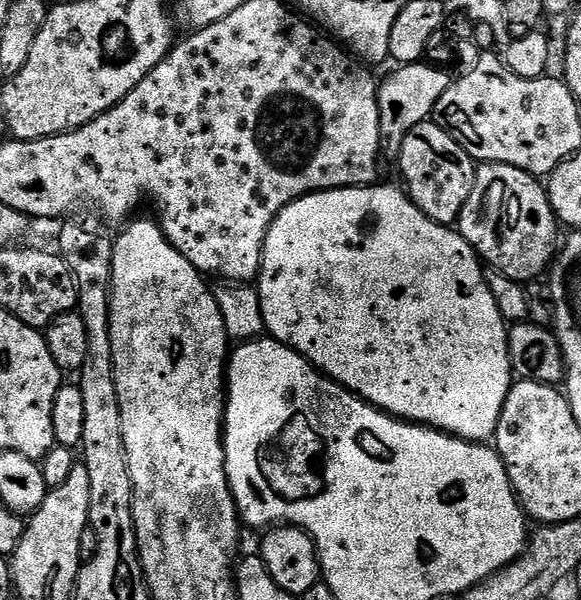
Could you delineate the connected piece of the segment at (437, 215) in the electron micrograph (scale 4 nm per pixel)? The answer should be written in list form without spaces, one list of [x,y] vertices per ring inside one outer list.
[[[428,119],[411,128],[403,139],[400,165],[401,177],[405,180],[403,188],[415,207],[419,207],[419,211],[423,211],[423,215],[427,215],[435,223],[456,226],[475,187],[477,165],[471,154],[446,129]]]

